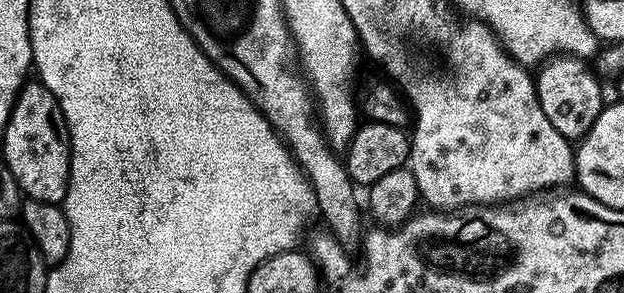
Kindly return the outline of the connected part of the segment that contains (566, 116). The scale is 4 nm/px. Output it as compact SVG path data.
M558 53L550 55L535 71L539 105L547 121L551 121L557 132L570 141L585 138L607 103L607 99L601 96L602 80L595 74L594 68L585 63L588 62L576 55Z

